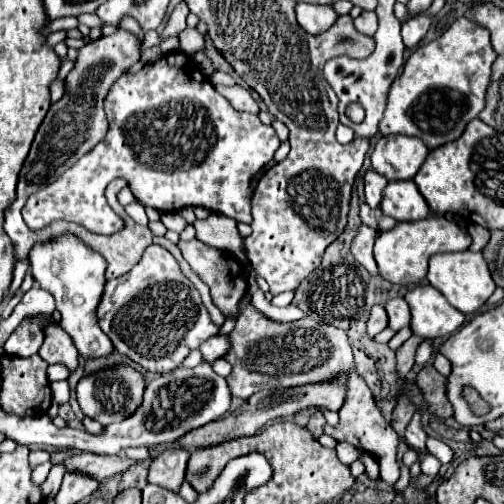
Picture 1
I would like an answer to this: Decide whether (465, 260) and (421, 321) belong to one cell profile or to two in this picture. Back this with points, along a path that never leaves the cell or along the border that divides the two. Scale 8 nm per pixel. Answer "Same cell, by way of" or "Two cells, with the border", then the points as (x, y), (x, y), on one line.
Two cells, with the border (426, 283), (438, 289), (446, 297), (446, 301), (452, 304), (452, 307), (465, 314)

